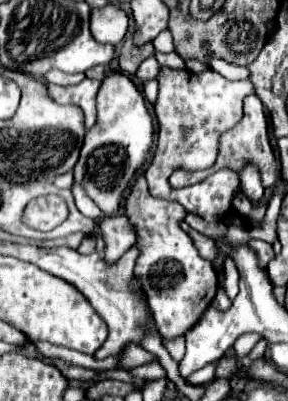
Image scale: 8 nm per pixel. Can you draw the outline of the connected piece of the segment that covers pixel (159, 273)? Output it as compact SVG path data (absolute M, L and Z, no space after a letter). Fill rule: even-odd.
M145 177L137 179L125 205L125 215L139 233L135 245L141 253L135 263L135 277L143 285L157 329L165 339L183 337L209 307L217 291L217 273L211 273L211 263L201 259L193 239L179 227L186 214L181 204L152 197Z

